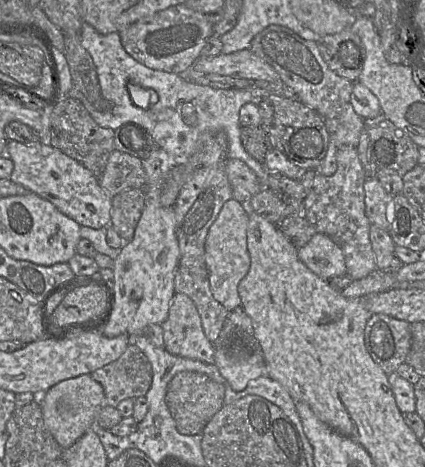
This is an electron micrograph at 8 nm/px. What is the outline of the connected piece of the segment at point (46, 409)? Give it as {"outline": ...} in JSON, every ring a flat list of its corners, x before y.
{"outline":[[90,374,57,383,39,395,39,404,45,426,63,450,70,448,96,424,97,413,106,405,103,387]]}

